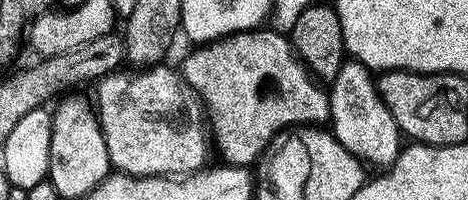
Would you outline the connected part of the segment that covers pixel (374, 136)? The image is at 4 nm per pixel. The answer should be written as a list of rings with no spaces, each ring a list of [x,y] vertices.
[[[346,63],[342,67],[341,74],[331,85],[329,112],[331,132],[337,138],[337,144],[357,158],[358,162],[369,167],[392,167],[397,162],[403,148],[403,134],[391,111],[381,102],[374,74],[367,66]]]

